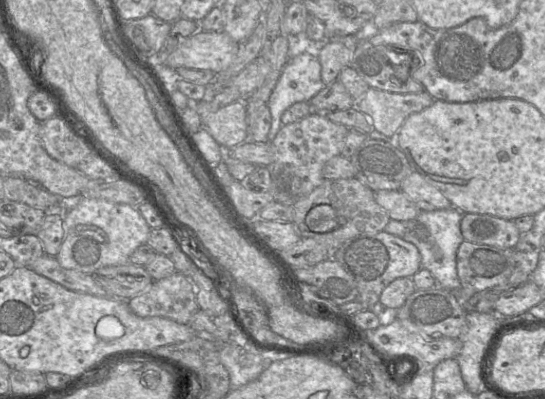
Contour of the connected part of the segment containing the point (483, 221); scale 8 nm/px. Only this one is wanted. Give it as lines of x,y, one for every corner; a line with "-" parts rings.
462,214
460,229
466,241
502,249
513,248
521,235
513,220
489,214

